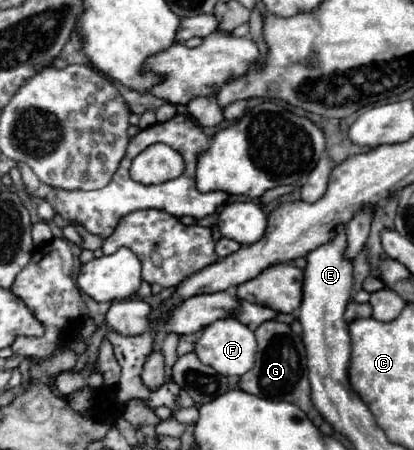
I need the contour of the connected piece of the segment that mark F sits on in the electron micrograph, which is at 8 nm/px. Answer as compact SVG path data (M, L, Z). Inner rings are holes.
M225 318L209 324L195 344L197 358L223 376L243 376L247 370L251 370L251 366L255 364L255 350L257 342L253 332L235 318Z

